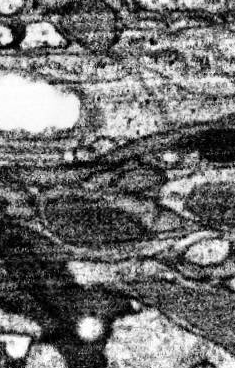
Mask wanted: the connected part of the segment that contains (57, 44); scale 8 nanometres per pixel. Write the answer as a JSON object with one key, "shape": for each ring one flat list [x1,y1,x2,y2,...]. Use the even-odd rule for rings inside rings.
{"shape":[[31,22,23,28,23,34,17,42,21,52,33,52,41,48,65,48,67,38,51,22]]}

